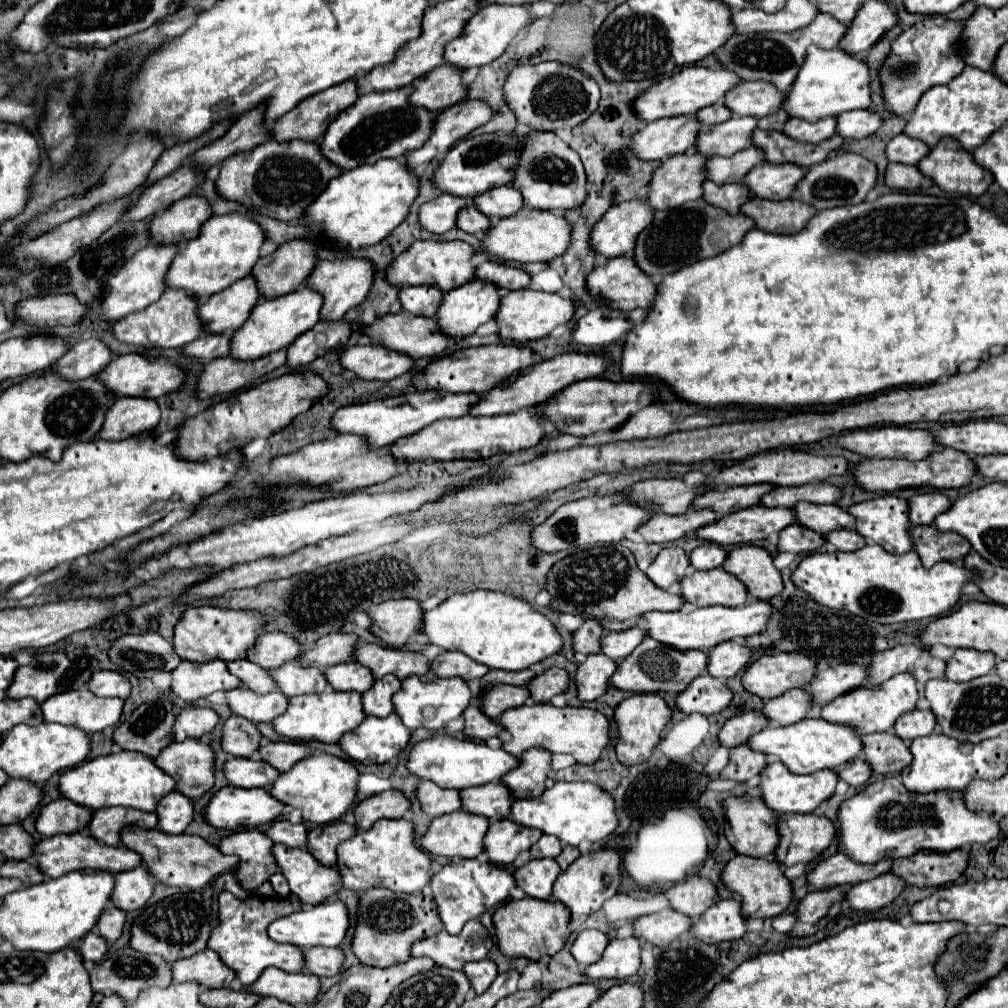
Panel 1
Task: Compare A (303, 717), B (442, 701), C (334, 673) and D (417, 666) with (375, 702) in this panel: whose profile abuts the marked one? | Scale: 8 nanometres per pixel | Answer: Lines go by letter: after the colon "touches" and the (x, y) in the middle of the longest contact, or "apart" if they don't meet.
A: touches (362, 707)
B: touches (392, 695)
C: touches (369, 688)
D: touches (390, 674)

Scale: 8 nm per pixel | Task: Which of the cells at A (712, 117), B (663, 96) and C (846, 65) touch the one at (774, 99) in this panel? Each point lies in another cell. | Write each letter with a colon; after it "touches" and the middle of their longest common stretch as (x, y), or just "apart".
A: touches (728, 107)
B: touches (730, 89)
C: touches (783, 100)

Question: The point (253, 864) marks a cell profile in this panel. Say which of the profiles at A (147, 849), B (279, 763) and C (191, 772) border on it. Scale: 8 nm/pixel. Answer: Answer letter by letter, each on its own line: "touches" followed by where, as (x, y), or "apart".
A: touches (229, 854)
B: apart
C: apart

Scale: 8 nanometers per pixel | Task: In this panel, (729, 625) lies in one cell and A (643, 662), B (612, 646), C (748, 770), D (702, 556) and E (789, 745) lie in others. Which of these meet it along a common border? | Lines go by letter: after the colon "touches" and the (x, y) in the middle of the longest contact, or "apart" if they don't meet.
A: touches (674, 647)
B: touches (642, 629)
C: apart
D: apart
E: apart

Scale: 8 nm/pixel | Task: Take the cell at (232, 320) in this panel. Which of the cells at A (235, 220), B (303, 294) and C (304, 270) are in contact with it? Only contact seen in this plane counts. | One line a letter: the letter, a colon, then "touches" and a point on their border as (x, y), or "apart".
A: touches (226, 287)
B: touches (246, 317)
C: touches (257, 285)

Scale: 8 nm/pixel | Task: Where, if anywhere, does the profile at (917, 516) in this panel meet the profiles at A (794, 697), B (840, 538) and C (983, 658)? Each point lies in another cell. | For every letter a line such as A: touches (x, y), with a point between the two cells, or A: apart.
A: apart
B: apart
C: apart

